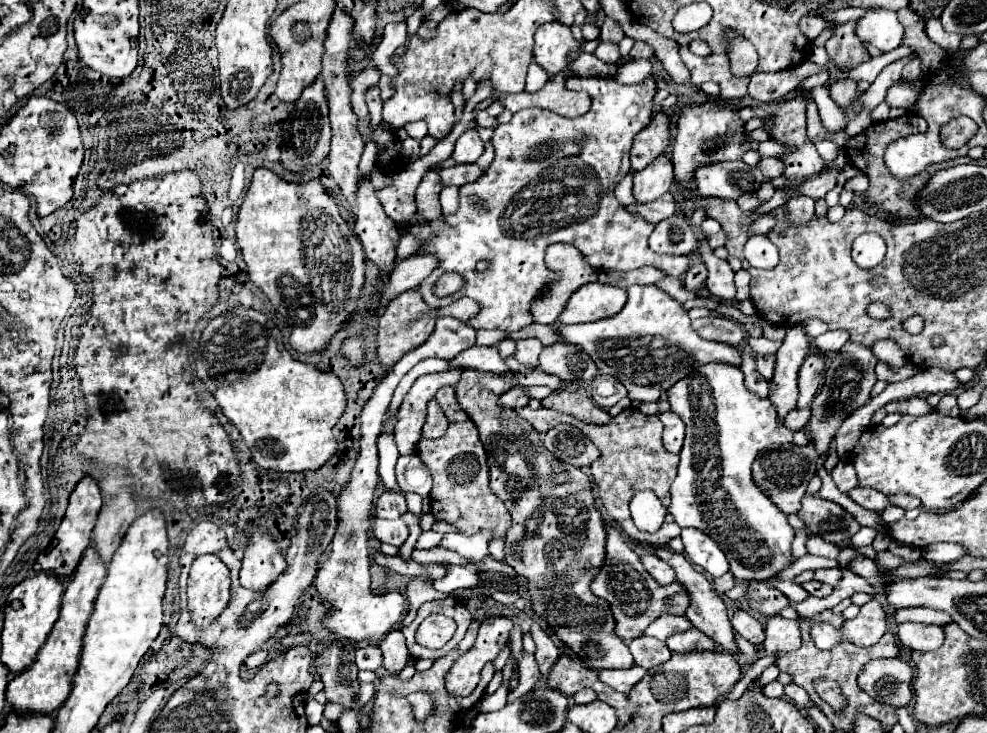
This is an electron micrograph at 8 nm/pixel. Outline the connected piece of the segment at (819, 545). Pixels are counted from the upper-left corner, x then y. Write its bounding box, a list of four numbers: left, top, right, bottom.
[807,536,841,558]

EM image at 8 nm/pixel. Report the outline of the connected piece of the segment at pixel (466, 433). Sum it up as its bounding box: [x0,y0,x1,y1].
[417,386,511,538]

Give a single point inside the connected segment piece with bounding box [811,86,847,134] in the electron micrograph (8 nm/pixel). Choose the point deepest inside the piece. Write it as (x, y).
(833, 118)

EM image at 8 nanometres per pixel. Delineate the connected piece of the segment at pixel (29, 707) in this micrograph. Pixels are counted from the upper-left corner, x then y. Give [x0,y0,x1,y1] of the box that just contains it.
[7,544,107,714]

